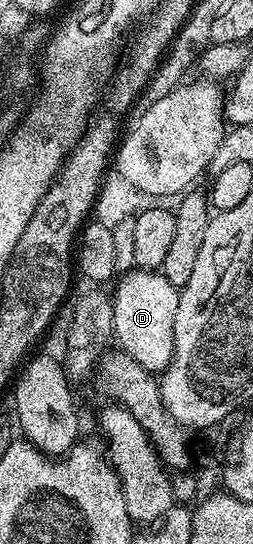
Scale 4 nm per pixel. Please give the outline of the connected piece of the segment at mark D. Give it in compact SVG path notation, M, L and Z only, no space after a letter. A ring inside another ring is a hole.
M132 270L120 277L117 289L111 292L113 301L113 335L120 351L126 352L139 366L154 374L164 373L173 357L175 342L175 310L179 310L180 291L157 270Z

